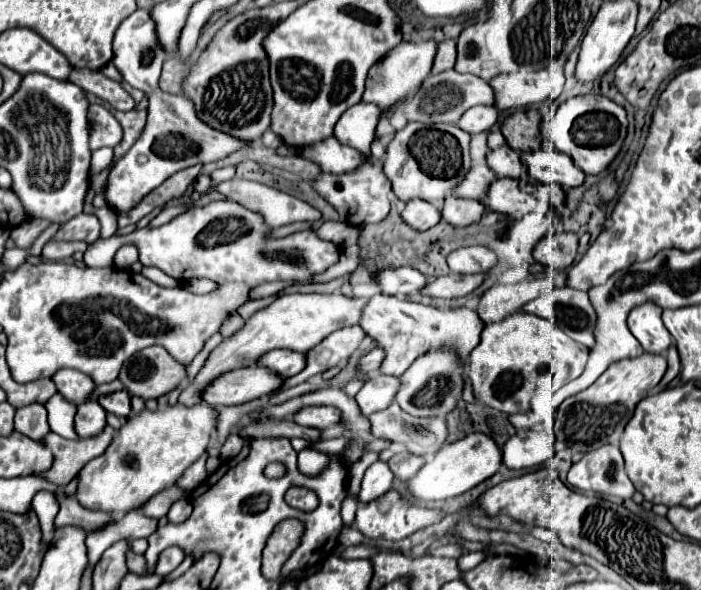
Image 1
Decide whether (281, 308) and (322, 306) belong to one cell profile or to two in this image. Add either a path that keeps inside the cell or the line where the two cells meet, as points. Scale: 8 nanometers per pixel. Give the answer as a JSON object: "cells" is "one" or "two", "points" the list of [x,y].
{"cells":"one","points":[[301,304]]}

